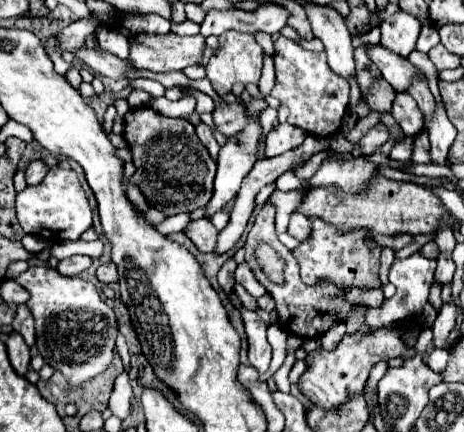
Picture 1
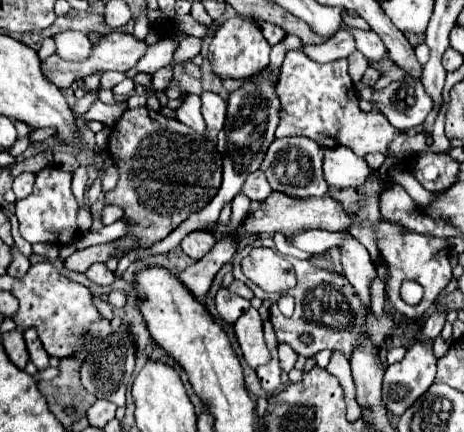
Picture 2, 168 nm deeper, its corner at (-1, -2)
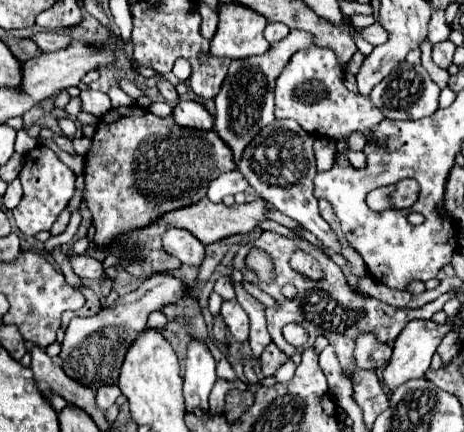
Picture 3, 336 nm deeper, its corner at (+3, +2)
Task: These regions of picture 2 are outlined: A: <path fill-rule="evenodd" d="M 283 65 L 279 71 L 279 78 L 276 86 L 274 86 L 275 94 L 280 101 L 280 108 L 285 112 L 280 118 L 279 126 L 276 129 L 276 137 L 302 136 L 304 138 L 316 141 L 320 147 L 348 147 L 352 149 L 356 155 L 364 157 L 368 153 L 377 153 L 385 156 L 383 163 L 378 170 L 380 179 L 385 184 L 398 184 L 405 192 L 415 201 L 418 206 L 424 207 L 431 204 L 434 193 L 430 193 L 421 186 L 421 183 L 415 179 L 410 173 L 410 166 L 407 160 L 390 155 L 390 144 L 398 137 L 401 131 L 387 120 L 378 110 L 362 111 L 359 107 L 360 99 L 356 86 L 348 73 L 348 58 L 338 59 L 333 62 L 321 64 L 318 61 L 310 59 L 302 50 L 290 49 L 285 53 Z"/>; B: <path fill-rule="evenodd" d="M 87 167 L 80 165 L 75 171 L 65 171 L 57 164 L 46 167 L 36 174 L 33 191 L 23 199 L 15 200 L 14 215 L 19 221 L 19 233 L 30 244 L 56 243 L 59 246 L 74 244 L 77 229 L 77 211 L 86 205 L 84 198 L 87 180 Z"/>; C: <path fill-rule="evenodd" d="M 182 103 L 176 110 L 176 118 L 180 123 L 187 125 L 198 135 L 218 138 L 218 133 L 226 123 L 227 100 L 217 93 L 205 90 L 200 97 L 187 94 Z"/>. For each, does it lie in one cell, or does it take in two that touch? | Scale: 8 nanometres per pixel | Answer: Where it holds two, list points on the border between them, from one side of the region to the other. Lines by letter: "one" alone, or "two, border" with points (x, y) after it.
A: one
B: two, border (72, 172), (70, 190), (79, 206)
C: two, border (200, 97), (200, 111), (208, 135)

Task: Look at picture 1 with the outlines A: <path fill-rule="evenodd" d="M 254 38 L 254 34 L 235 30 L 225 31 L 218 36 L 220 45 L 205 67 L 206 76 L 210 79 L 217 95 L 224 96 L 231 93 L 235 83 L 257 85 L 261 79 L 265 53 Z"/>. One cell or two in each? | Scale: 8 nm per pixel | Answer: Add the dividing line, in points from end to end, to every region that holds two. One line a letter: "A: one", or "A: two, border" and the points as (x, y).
A: one

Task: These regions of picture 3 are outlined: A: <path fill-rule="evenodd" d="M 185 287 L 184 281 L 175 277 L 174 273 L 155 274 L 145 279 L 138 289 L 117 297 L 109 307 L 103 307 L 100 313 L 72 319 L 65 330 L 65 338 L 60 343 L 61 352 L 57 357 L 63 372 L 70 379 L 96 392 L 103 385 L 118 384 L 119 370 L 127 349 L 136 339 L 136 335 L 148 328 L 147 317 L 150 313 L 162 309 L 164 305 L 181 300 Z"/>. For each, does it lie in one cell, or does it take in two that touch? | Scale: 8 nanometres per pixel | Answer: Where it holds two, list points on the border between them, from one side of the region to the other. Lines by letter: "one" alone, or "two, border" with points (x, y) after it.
A: one

